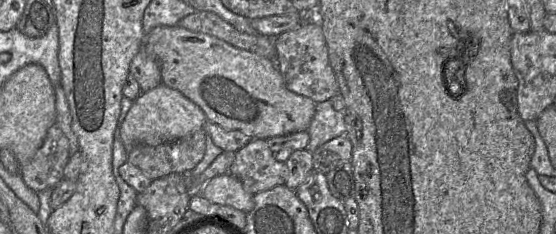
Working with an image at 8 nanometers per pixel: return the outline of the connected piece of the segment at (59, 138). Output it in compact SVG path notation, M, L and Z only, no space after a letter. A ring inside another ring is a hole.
M55 123L34 157L21 165L19 174L25 184L39 193L55 188L64 179L64 169L70 159L69 141Z

